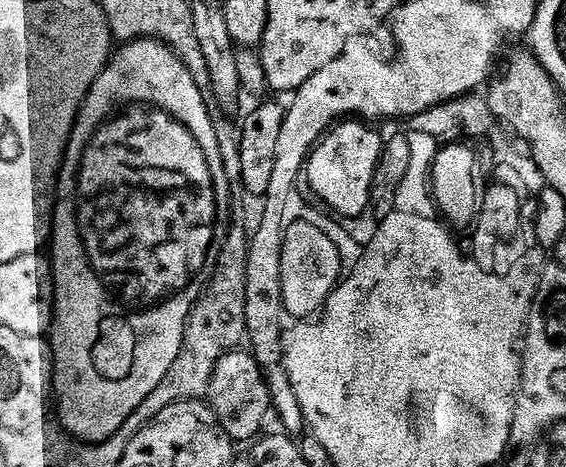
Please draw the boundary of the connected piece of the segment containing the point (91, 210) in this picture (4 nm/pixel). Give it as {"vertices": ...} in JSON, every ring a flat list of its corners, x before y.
{"vertices":[[140,38,136,42,127,42,121,47,122,51,115,53,110,61,102,67,102,73,95,78,90,89,85,91,80,105,76,111,76,121,73,123,70,140,66,144,66,153,60,163,60,169,56,175,58,182,58,203,54,206,54,254,52,253,52,273,54,275,54,316,56,329,52,337,52,357,54,360,54,376,56,379,56,406,62,409,61,425,75,439,86,444,97,444,110,439,148,400,148,396,168,376,168,368,176,364,176,356,180,356,182,341,186,335,186,319,190,317,190,310,196,301,195,282,190,274,198,278,194,272,201,275,207,269,208,260,212,250,206,247,206,242,212,246,216,242,214,233,214,190,212,176,209,174,208,162,200,144,193,138,180,119,173,114,168,114,166,106,160,104,160,96,170,90,170,86,176,88,192,88,196,80,191,77,189,68,182,63,182,59,174,53,171,47,163,42,156,42,152,38]]}

